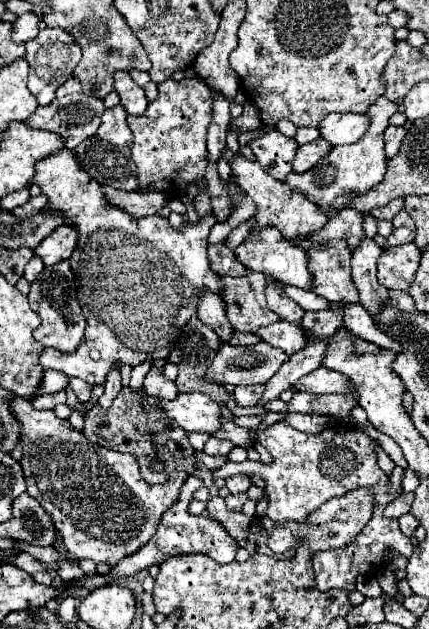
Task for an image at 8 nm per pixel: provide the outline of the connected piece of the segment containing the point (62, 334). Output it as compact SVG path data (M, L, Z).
M62 260L50 268L46 266L40 272L40 278L36 278L36 282L32 282L32 288L28 294L28 300L40 298L36 312L42 318L42 324L34 330L36 342L40 342L42 346L52 346L64 354L74 354L86 332L86 318L82 316L82 308L76 300L74 282L76 282L76 276L70 268L70 260Z

